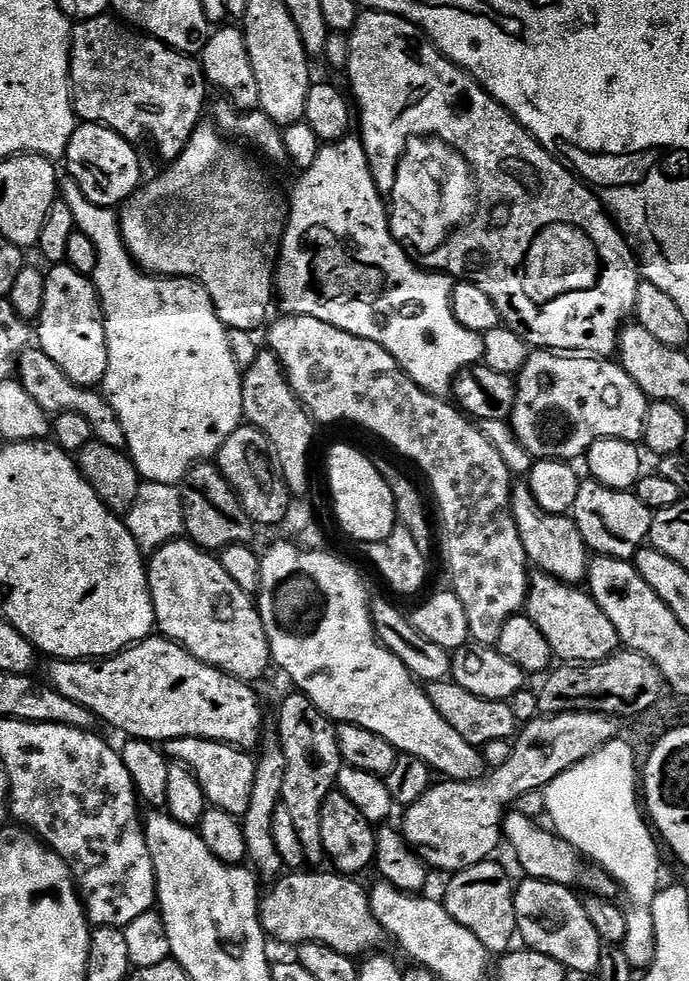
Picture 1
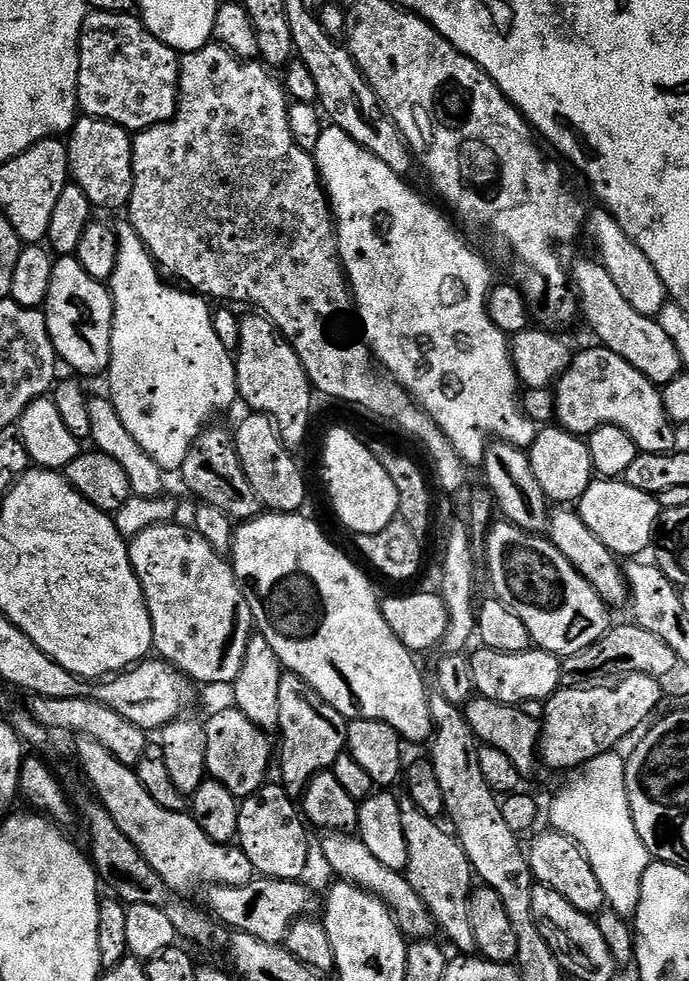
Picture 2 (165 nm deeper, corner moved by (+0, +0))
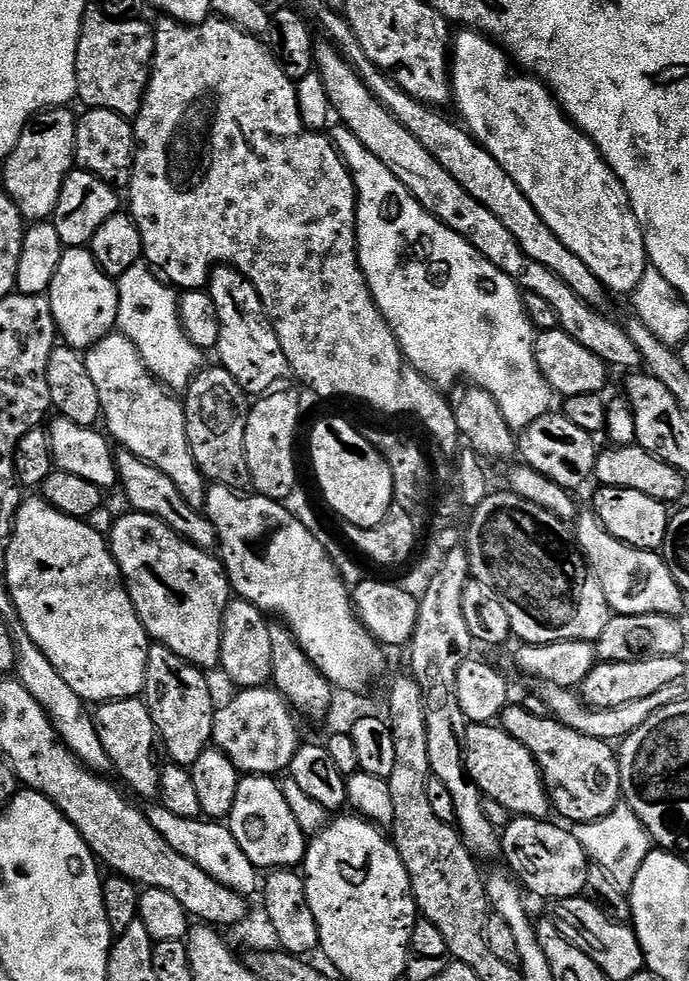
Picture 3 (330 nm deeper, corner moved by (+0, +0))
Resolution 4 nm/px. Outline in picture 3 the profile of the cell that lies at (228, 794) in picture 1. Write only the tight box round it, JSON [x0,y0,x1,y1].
[212,686,302,777]

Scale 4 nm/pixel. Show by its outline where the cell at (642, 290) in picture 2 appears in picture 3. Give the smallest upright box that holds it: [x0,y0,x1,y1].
[450,30,648,294]

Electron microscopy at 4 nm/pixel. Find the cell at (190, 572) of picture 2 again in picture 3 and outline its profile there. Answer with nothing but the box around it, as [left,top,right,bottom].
[110,510,234,669]

